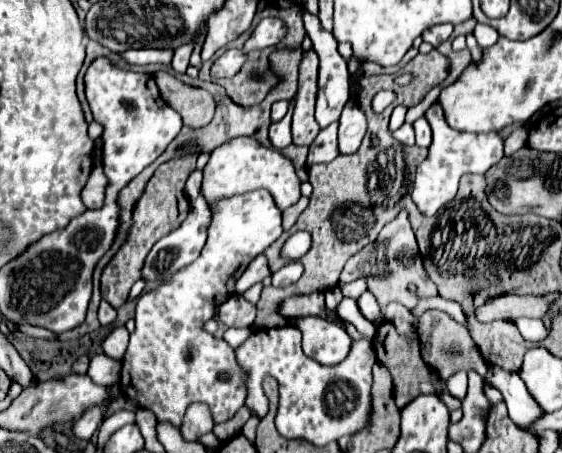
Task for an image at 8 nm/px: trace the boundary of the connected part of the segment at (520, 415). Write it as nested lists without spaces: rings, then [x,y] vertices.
[[[489,366],[485,380],[491,382],[503,394],[503,400],[509,408],[509,416],[519,428],[529,428],[543,416],[541,406],[533,400],[523,380],[515,372],[505,372],[497,366]]]

